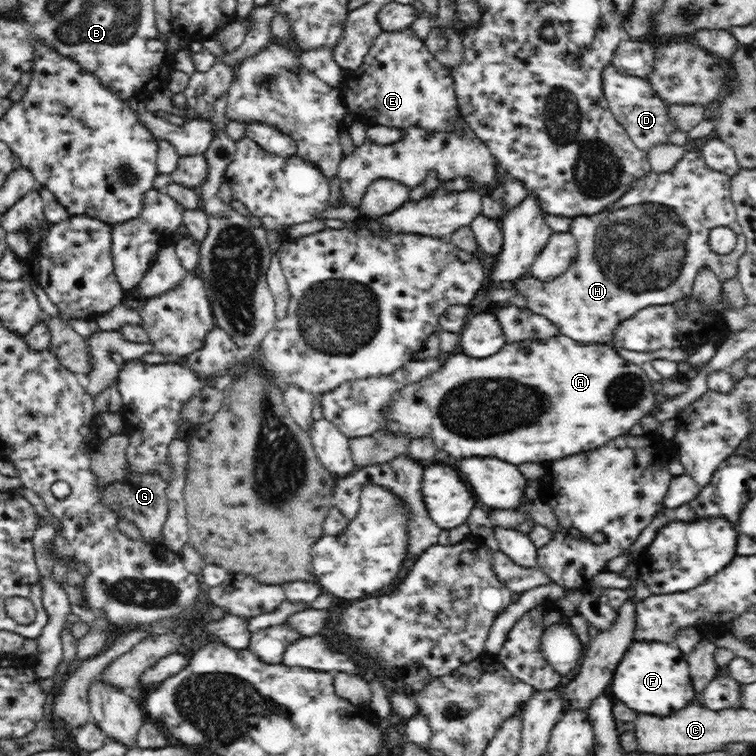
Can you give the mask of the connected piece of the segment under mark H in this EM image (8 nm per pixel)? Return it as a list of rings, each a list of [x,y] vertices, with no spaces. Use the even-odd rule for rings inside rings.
[[[686,151],[685,155],[669,170],[669,171],[650,171],[639,179],[634,180],[631,187],[617,200],[614,201],[610,208],[604,208],[600,212],[594,213],[592,216],[574,216],[570,220],[569,234],[574,236],[576,244],[578,244],[578,255],[576,261],[569,270],[566,270],[560,278],[550,281],[548,284],[539,283],[538,280],[526,276],[526,278],[518,280],[514,284],[514,289],[520,291],[520,294],[526,299],[526,306],[536,314],[542,315],[548,319],[553,326],[557,328],[560,335],[568,336],[572,340],[582,343],[610,343],[614,338],[613,330],[618,323],[633,319],[638,311],[654,305],[674,304],[677,300],[686,298],[692,294],[694,286],[694,278],[698,271],[704,267],[708,267],[710,271],[716,273],[717,278],[723,282],[727,282],[736,276],[738,260],[746,253],[747,240],[743,234],[741,225],[737,220],[736,208],[734,208],[733,197],[730,192],[731,176],[724,172],[718,172],[710,169],[703,159],[701,151]],[[718,228],[726,228],[733,231],[737,235],[737,244],[734,250],[729,254],[717,254],[711,250],[709,246],[709,235],[713,230]]]

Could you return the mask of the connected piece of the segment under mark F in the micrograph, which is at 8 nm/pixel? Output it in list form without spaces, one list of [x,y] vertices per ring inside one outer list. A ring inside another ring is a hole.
[[[635,641],[617,664],[611,678],[610,690],[618,701],[636,713],[670,716],[690,704],[696,696],[685,652],[662,641]]]

